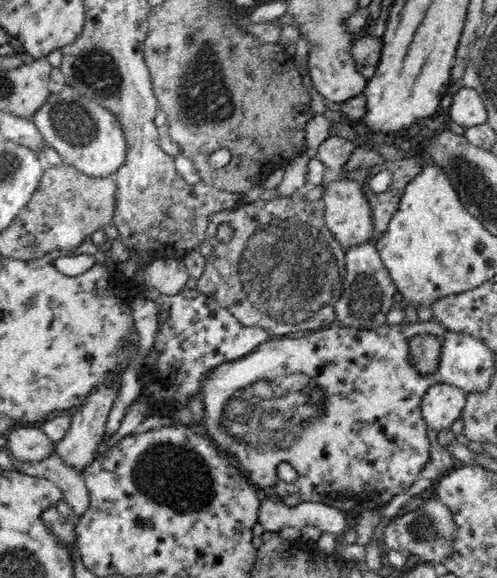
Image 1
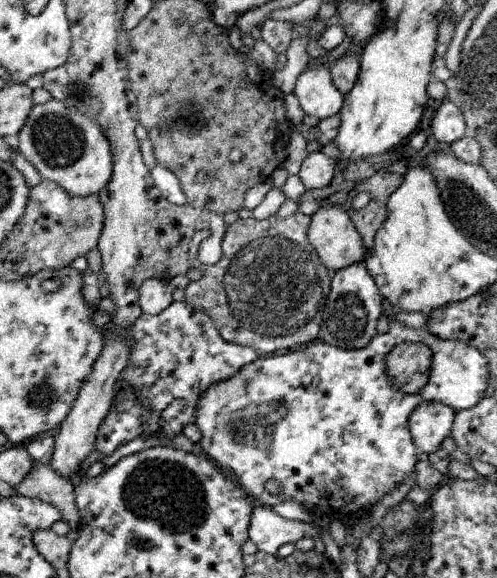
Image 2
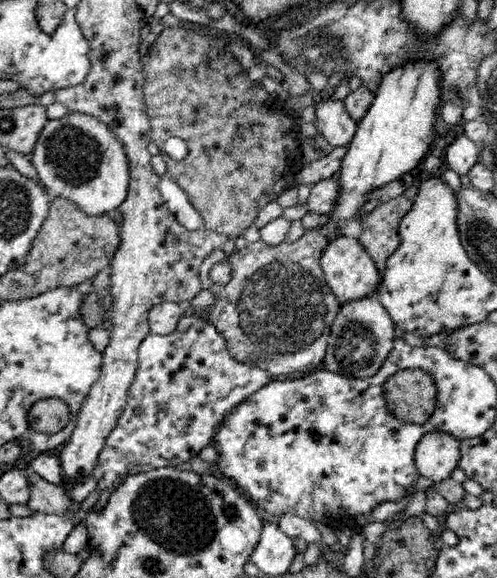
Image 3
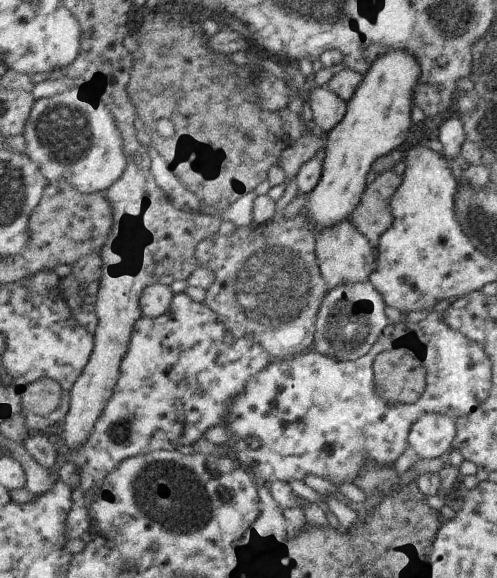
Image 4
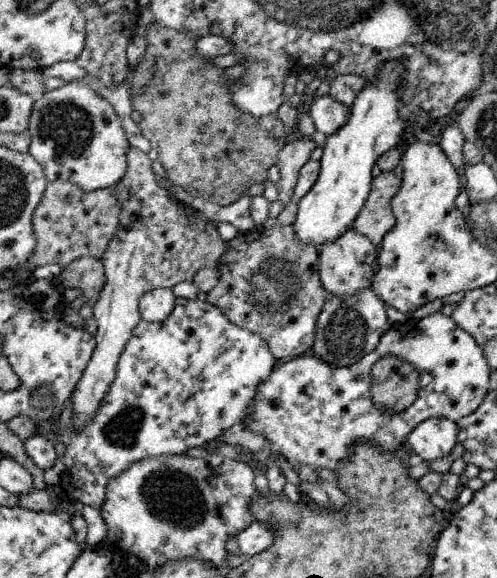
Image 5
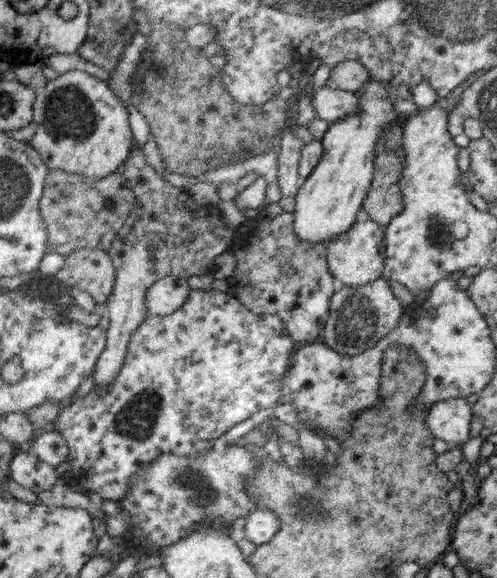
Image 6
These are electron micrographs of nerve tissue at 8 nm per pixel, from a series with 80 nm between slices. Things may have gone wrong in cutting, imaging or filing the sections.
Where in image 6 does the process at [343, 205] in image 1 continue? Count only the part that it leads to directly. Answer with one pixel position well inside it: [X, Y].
[359, 257]

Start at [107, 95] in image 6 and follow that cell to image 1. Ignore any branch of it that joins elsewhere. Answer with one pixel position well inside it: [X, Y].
[87, 136]

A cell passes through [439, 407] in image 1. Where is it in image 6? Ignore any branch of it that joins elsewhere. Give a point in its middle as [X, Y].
[450, 420]

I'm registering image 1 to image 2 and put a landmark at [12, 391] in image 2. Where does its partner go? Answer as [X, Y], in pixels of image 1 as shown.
[25, 369]

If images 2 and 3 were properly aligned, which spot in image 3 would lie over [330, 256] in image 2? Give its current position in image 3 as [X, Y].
[340, 279]

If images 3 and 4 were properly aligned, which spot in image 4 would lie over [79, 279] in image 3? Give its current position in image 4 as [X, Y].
[69, 261]

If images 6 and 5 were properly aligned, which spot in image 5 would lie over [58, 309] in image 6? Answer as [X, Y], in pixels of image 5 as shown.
[50, 316]

